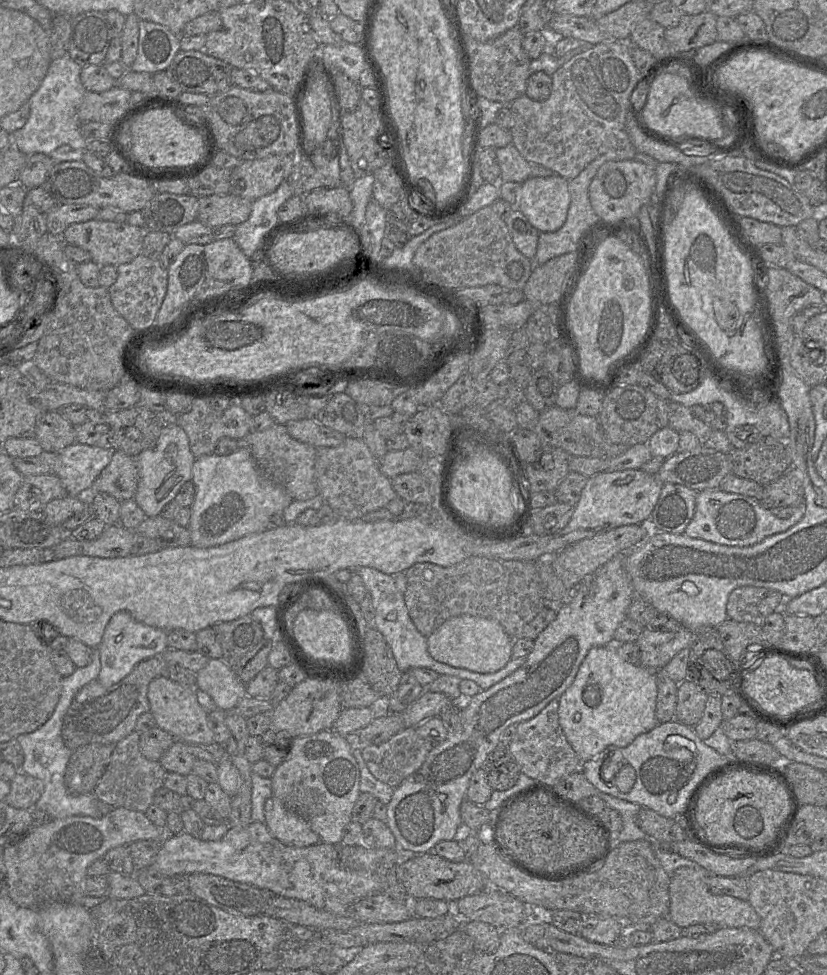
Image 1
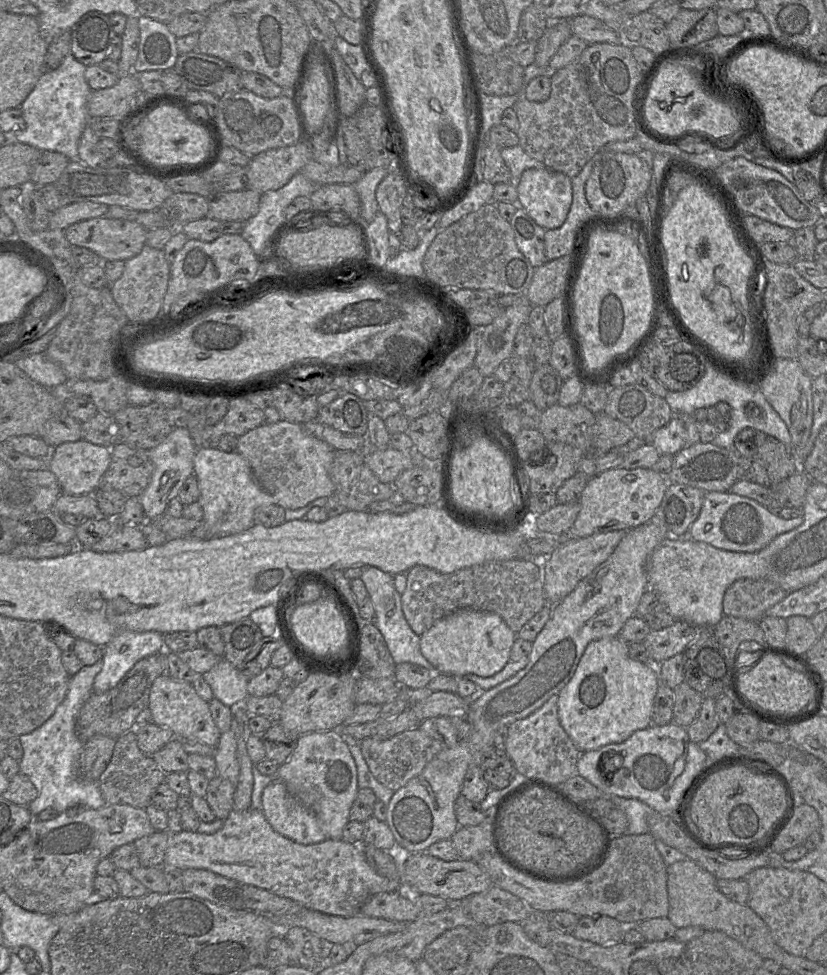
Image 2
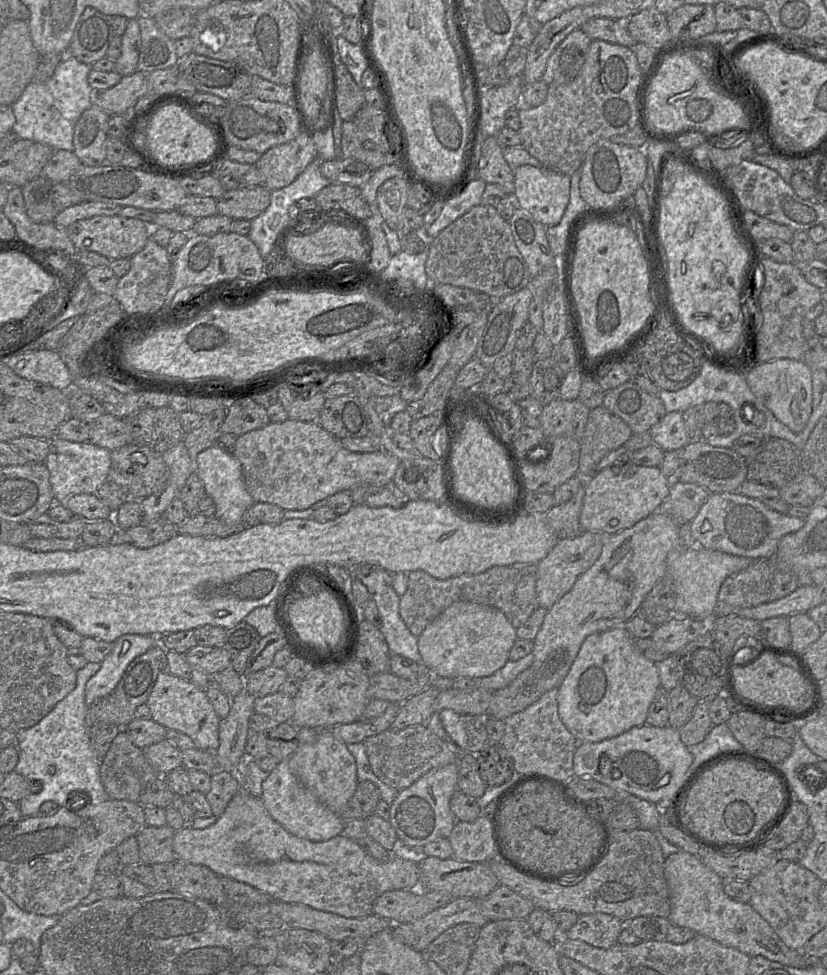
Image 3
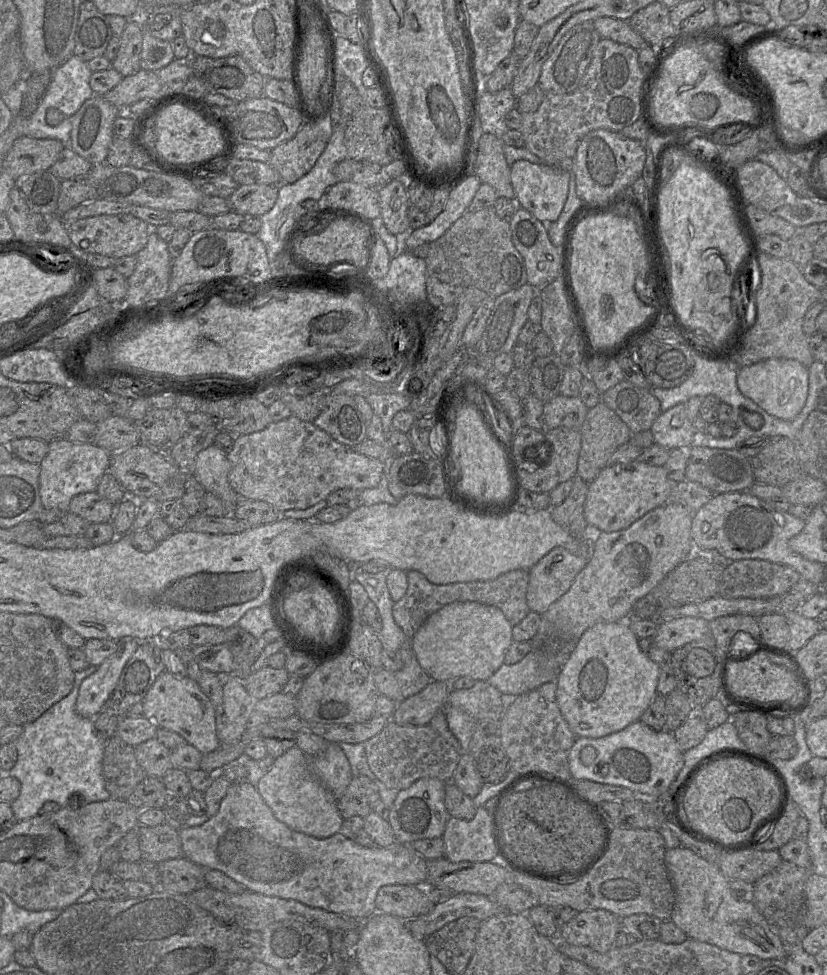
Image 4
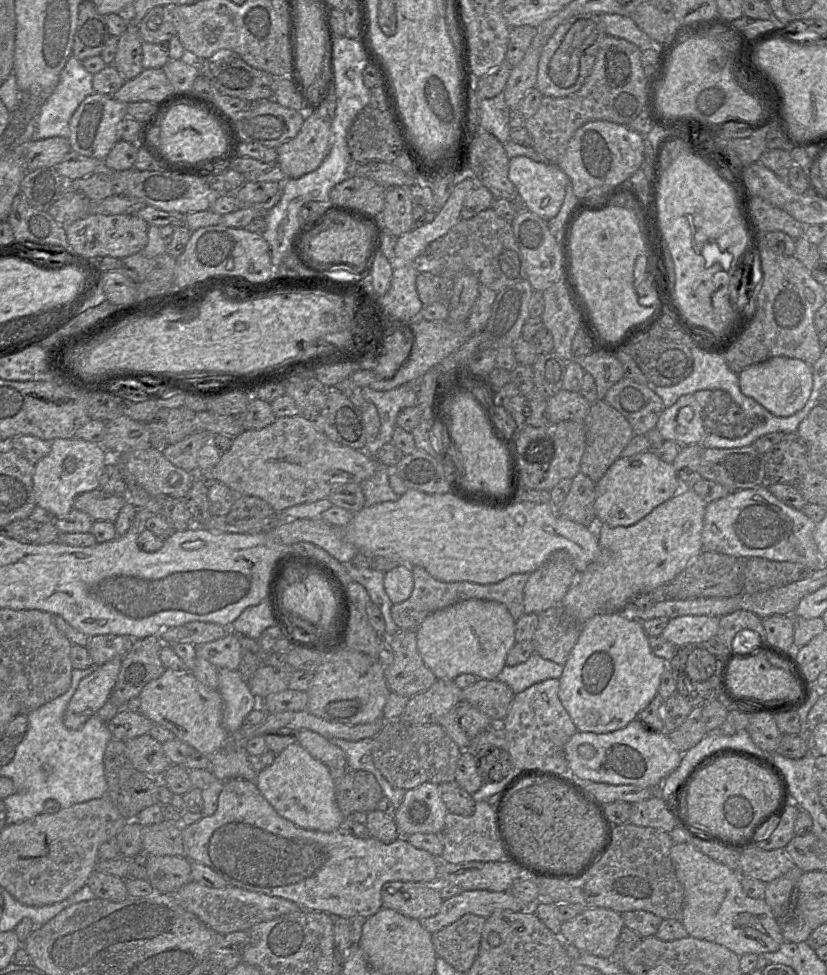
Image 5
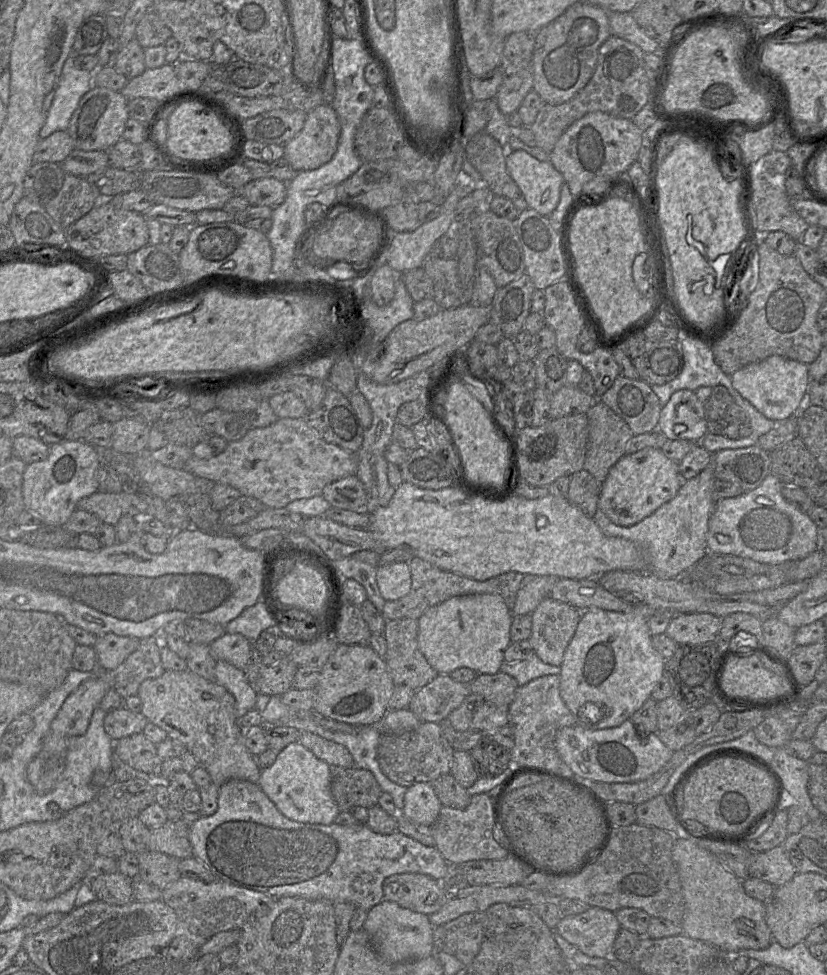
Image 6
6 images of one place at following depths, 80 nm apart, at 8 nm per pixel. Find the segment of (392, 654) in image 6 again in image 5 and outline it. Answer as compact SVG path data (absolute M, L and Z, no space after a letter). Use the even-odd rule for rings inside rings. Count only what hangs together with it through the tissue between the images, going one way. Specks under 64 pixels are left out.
M398 629L389 642L394 660L385 667L384 675L390 692L409 699L427 690L437 678L418 652L416 631Z

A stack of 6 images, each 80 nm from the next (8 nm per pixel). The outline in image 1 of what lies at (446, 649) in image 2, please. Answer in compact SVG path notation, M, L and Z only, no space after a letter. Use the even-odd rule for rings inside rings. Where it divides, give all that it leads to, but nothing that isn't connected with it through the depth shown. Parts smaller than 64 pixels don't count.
M460 615L446 620L427 637L427 649L436 661L477 673L494 673L512 658L514 640L496 620Z

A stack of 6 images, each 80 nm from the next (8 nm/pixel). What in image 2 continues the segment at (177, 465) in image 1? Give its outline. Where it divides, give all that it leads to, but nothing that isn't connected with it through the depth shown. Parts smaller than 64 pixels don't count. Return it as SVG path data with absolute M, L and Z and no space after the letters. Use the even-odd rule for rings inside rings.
M174 428L157 447L148 450L154 472L147 488L138 497L147 521L156 520L165 513L167 504L176 498L188 477L193 475L196 447L187 428Z

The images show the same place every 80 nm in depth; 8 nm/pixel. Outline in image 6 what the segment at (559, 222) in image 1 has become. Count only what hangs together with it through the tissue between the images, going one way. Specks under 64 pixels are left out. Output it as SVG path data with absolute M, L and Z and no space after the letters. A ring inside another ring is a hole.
M524 150L507 151L506 169L522 192L527 207L543 216L549 216L556 209L565 180L551 162L542 162Z

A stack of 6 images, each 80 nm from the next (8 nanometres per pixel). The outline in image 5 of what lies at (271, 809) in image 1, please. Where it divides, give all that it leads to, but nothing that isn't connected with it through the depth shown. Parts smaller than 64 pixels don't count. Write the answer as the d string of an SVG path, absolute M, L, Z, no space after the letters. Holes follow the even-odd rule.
M298 742L276 755L273 764L258 773L255 784L276 812L296 826L320 832L338 830L345 819L335 800L330 769Z

